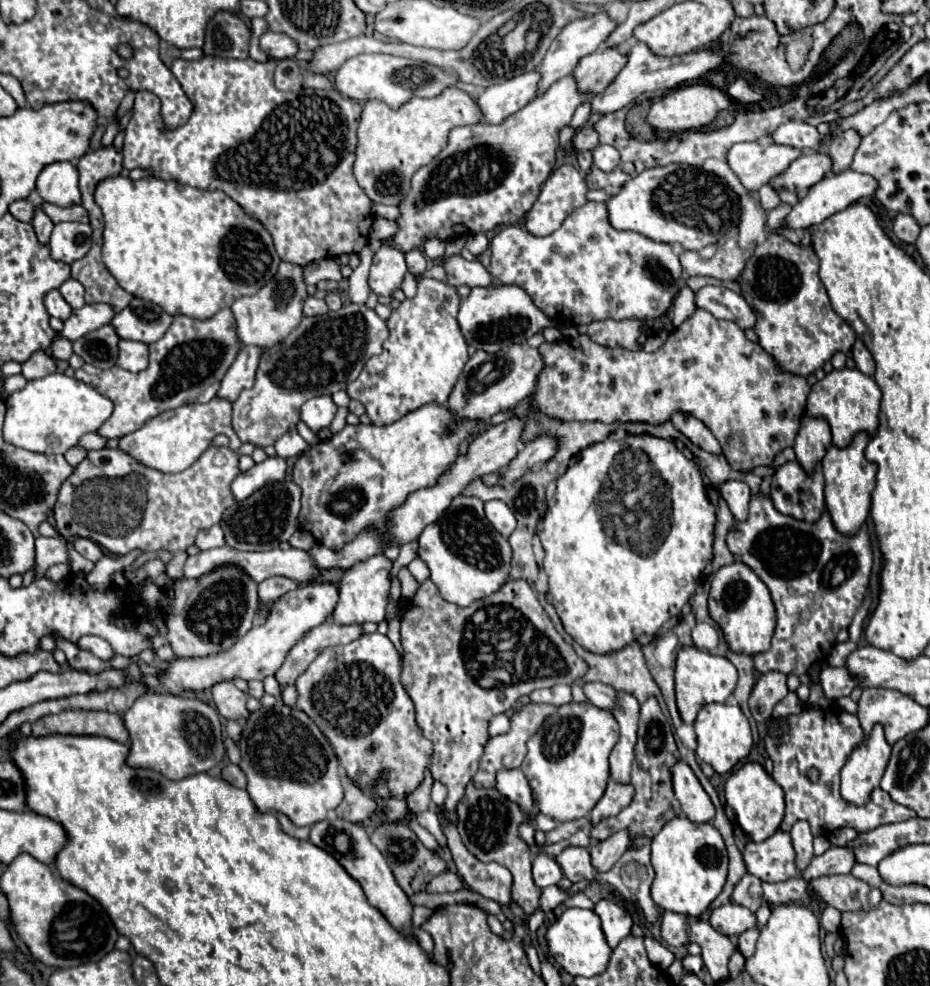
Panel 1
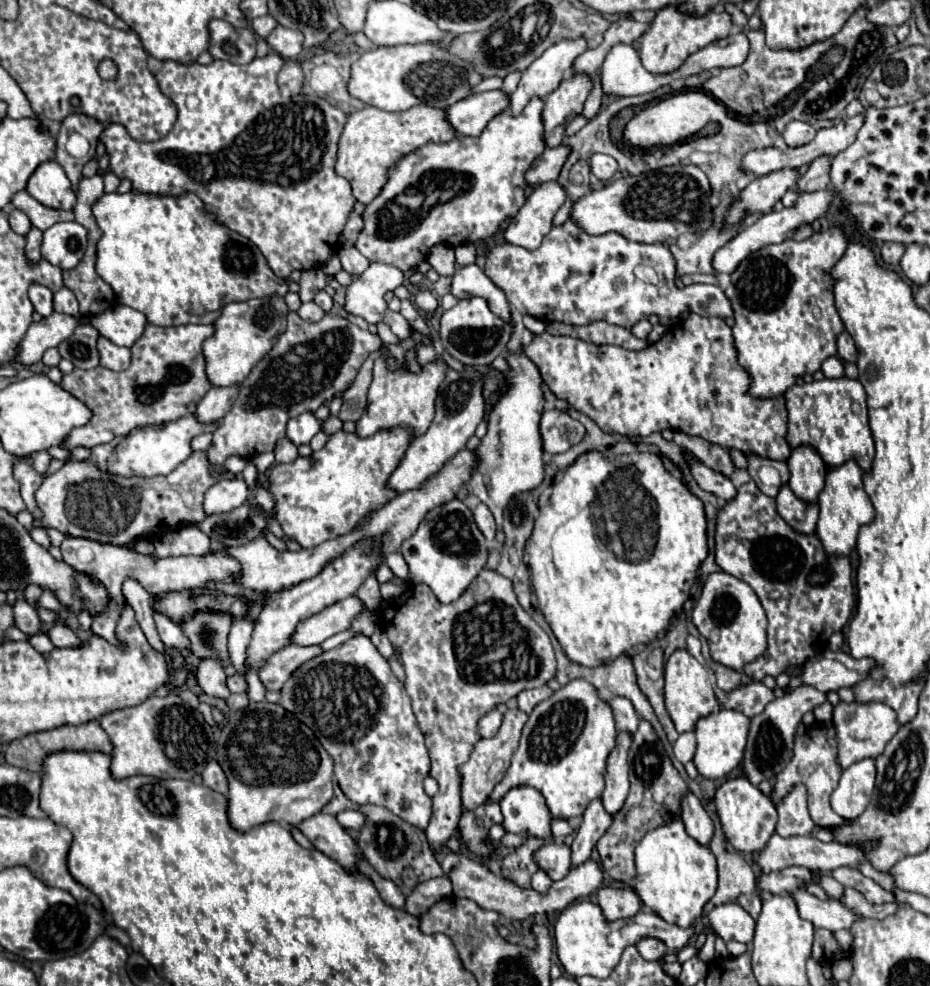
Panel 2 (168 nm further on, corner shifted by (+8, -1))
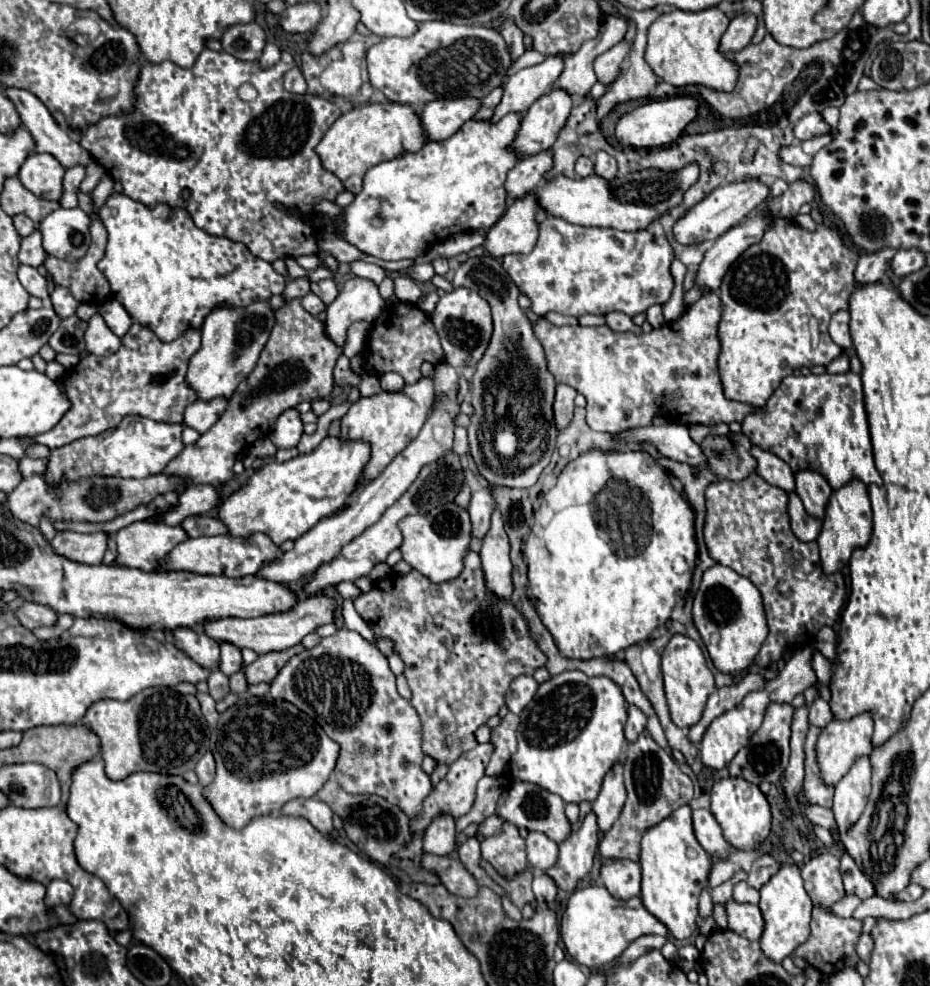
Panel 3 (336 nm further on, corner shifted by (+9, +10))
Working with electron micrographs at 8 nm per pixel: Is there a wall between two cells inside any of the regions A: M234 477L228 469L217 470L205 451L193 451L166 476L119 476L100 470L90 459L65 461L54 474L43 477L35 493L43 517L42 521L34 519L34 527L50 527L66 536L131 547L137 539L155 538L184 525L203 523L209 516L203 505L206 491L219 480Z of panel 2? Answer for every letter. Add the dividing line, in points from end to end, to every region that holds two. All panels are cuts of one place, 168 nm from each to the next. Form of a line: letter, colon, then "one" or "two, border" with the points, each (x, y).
A: one

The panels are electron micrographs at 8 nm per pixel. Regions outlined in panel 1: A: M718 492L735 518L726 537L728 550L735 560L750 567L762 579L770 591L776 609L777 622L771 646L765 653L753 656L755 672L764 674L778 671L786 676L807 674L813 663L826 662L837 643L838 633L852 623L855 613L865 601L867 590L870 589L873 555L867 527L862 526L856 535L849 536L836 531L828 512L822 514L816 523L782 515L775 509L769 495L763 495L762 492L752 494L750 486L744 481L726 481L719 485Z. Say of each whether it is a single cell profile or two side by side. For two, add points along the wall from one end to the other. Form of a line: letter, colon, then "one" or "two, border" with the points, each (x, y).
A: two, border (752, 494), (749, 499), (747, 516), (743, 520), (735, 520)

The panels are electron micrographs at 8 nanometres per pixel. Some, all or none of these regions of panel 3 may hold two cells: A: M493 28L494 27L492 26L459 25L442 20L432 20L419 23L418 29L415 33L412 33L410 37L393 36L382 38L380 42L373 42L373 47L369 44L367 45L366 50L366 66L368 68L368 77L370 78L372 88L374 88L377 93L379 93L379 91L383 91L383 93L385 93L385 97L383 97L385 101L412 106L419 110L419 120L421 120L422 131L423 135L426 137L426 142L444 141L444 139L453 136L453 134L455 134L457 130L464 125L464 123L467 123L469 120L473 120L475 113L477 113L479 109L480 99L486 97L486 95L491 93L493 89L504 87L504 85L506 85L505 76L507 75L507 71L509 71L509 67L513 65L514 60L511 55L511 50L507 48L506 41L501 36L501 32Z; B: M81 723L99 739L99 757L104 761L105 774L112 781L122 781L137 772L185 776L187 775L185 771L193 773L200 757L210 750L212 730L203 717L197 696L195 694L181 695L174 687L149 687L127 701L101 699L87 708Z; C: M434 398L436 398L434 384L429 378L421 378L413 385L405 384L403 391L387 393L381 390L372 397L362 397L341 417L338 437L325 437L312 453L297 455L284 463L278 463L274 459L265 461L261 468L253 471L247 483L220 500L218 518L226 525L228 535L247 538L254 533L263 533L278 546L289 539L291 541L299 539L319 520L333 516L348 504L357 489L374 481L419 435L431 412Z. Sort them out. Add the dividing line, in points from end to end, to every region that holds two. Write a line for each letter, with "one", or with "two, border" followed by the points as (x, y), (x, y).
A: two, border (479, 99), (473, 96), (450, 99), (436, 98), (418, 109)
B: one
C: two, border (338, 435), (342, 440), (364, 441), (369, 446), (370, 454), (358, 480), (358, 488)

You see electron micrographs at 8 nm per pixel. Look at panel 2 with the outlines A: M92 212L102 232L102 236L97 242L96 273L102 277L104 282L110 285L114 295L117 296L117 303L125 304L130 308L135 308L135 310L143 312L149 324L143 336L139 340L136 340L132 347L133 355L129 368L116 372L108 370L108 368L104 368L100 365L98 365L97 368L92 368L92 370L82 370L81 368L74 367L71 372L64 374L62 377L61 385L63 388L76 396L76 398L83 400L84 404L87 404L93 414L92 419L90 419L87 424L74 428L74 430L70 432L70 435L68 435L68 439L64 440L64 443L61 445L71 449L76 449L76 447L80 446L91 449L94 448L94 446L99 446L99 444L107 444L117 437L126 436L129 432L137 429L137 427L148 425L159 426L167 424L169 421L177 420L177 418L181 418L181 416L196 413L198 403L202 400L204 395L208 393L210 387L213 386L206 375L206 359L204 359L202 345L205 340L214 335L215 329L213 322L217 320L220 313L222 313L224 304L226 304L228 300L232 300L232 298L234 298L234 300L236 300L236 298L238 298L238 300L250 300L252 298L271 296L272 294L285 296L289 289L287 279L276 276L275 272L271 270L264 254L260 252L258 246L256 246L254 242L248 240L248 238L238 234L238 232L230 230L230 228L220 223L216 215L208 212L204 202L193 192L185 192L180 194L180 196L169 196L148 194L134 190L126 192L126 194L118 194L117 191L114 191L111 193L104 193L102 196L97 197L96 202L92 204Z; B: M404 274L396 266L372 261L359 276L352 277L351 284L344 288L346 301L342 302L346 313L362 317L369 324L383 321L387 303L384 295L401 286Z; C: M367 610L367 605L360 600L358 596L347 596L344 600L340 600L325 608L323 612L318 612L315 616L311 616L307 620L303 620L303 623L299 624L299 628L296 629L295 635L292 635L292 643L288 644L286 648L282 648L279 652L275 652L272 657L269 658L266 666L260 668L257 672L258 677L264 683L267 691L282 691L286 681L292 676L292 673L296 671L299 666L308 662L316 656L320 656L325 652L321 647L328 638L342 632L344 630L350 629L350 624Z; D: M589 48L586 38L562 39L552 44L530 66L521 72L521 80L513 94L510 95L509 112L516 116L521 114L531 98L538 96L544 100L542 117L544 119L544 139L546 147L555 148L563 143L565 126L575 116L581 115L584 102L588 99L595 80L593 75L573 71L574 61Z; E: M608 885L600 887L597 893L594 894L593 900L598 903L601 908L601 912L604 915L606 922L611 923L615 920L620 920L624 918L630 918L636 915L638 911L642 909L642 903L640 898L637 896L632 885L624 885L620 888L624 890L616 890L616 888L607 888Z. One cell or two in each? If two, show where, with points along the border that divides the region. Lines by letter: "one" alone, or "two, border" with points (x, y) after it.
A: two, border (149, 323), (164, 326), (188, 322), (212, 324)
B: one
C: two, border (292, 643), (303, 645), (317, 643), (320, 645)
D: two, border (572, 71), (556, 86), (543, 99)
E: one

